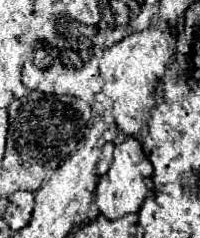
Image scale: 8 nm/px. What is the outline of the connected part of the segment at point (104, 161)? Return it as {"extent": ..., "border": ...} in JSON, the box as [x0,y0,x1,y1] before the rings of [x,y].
{"extent":[97,142,115,174],"border":[[[105,142],[103,148],[101,148],[101,156],[99,156],[99,164],[97,164],[97,174],[105,174],[109,170],[111,160],[113,160],[113,152],[115,152],[115,144]]]}

